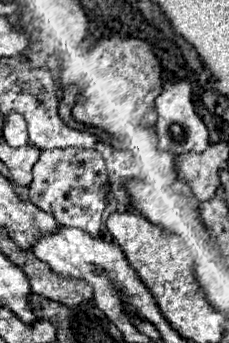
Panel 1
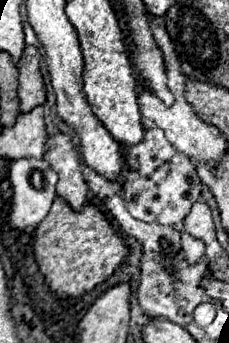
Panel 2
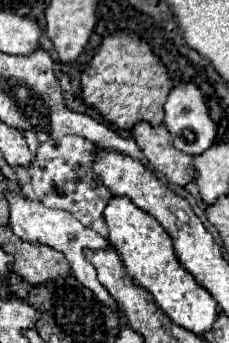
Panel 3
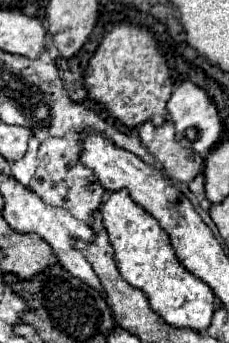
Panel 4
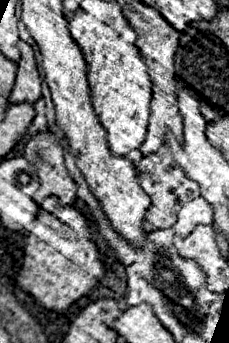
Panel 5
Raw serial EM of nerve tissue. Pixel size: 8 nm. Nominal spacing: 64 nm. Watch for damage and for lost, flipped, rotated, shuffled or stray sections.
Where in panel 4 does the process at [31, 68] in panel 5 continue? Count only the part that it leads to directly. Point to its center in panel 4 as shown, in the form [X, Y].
[226, 216]

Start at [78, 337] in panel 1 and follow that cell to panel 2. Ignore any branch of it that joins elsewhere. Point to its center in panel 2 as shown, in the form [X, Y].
[195, 26]

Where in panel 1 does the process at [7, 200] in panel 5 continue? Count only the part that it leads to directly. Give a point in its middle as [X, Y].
[181, 130]

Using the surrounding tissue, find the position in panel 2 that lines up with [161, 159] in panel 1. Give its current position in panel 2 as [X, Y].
[62, 159]

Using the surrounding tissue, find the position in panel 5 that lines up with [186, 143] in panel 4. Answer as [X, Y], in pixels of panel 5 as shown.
[38, 171]

